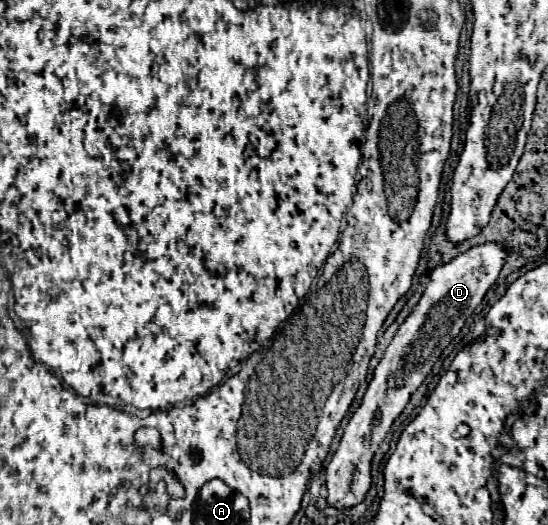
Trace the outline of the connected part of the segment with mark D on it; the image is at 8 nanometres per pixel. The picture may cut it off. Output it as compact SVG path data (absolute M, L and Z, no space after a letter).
M484 243L472 247L470 251L454 257L450 263L436 267L430 275L430 283L410 313L410 317L400 325L386 355L374 369L374 377L366 389L362 405L354 411L350 423L344 429L342 441L326 467L326 489L328 503L336 509L358 505L370 489L370 461L388 435L392 423L404 411L410 395L420 387L426 375L432 371L442 349L460 333L466 319L482 303L486 291L494 285L500 275L502 265L510 247L502 243Z

